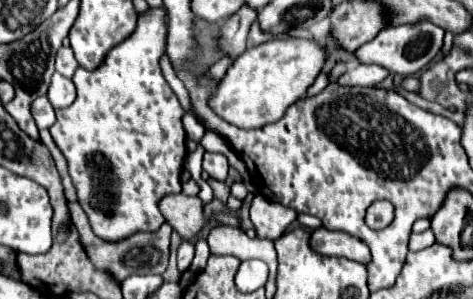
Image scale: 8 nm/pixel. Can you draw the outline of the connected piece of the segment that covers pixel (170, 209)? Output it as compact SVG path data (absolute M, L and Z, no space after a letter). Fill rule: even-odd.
M184 193L166 195L160 201L160 211L164 219L172 225L172 229L180 233L182 239L196 237L206 223L204 205L201 200L198 197L184 195Z

